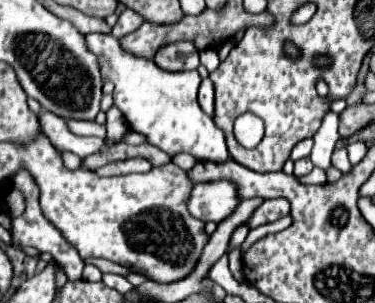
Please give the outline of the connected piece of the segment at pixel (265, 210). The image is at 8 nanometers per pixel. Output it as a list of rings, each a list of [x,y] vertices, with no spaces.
[[[283,197],[267,199],[267,201],[263,201],[261,207],[255,209],[255,213],[249,217],[247,225],[249,225],[249,229],[255,229],[259,225],[273,223],[273,221],[289,215],[289,207],[291,207],[291,203],[287,203],[287,199],[283,199]]]

